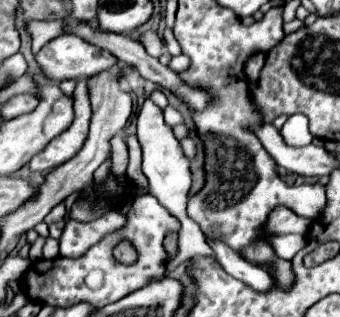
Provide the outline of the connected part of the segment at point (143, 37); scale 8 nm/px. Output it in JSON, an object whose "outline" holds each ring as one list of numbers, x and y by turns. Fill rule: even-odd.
{"outline":[[151,31,143,33,139,36,139,40,149,55,159,58,163,54,164,41,157,33]]}

